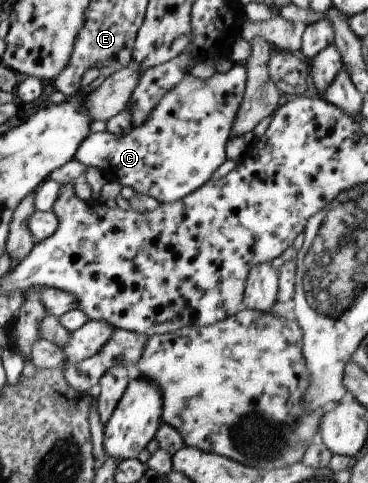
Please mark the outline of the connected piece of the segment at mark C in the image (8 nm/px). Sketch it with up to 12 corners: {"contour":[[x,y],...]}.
{"contour":[[247,68],[189,73],[75,158],[159,203],[212,179]]}

